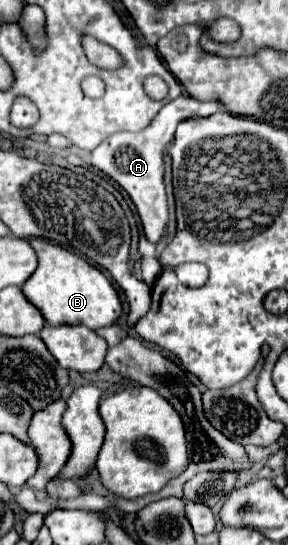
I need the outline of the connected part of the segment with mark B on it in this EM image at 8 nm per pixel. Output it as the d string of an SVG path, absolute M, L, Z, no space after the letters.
M28 238L28 242L36 250L38 268L28 278L28 282L24 282L22 292L26 294L28 302L32 302L32 306L42 312L48 324L84 324L90 330L98 330L114 324L120 318L122 304L118 292L98 268L60 246L42 242L38 238Z

